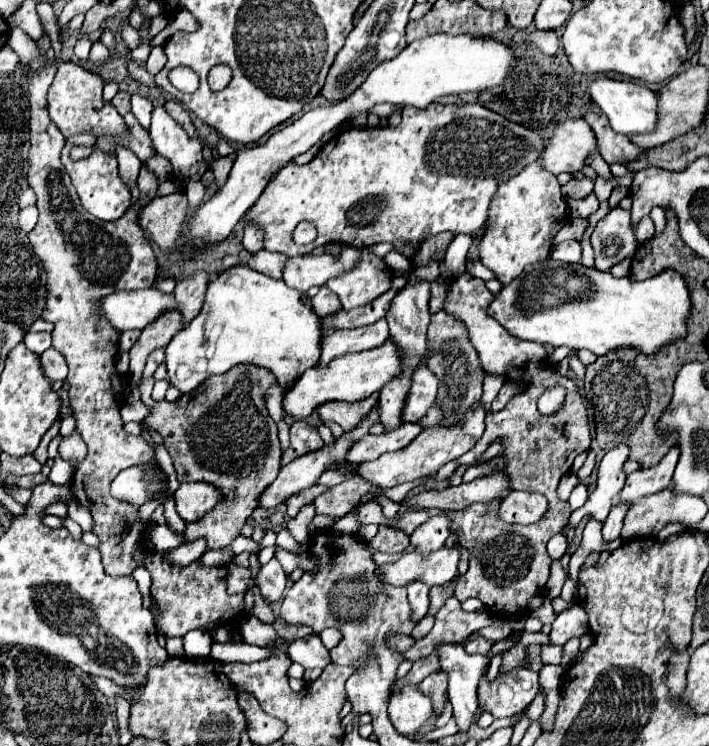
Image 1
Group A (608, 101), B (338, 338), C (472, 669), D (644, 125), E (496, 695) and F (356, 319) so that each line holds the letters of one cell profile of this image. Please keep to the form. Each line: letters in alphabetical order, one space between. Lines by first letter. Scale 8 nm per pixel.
A D
B
C
E
F

